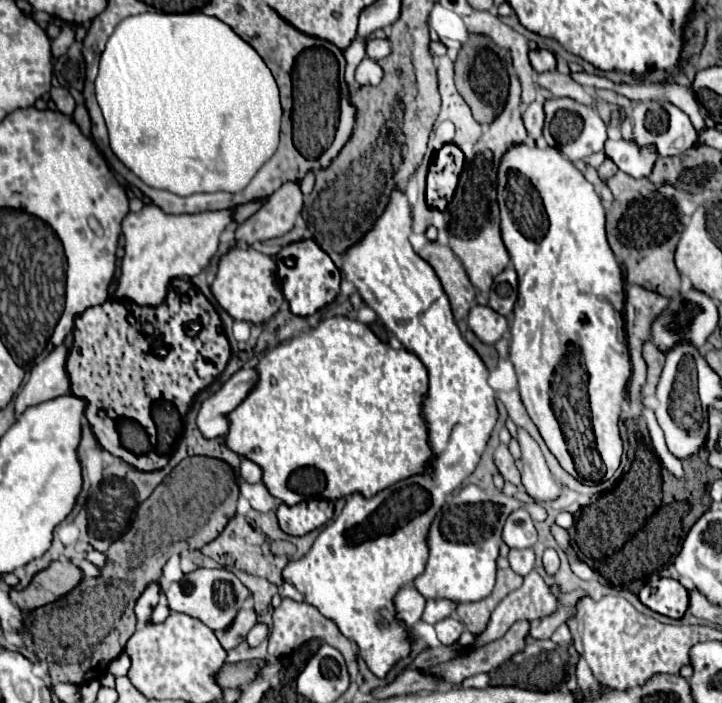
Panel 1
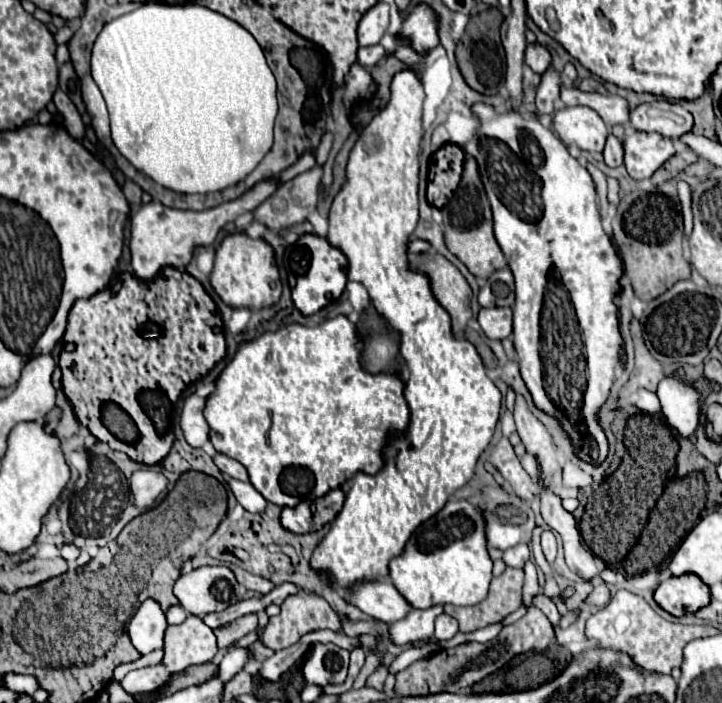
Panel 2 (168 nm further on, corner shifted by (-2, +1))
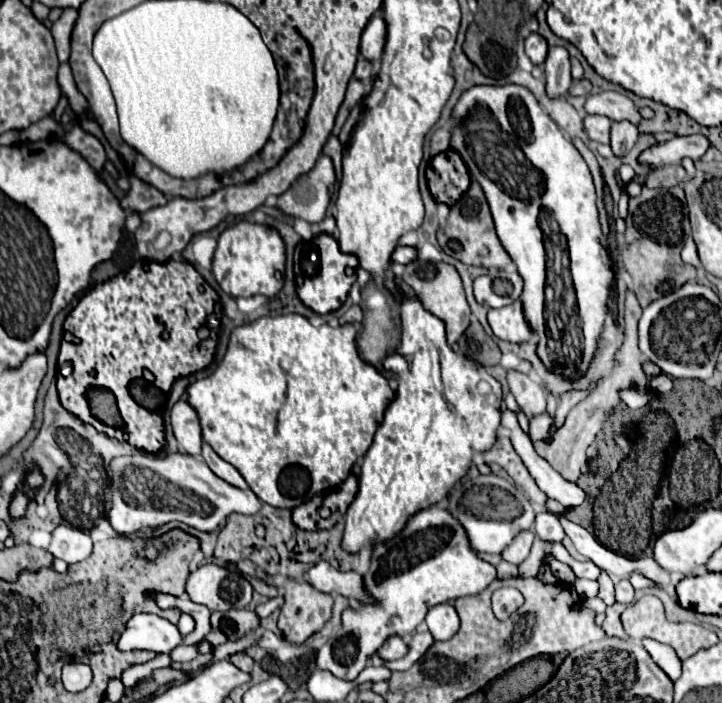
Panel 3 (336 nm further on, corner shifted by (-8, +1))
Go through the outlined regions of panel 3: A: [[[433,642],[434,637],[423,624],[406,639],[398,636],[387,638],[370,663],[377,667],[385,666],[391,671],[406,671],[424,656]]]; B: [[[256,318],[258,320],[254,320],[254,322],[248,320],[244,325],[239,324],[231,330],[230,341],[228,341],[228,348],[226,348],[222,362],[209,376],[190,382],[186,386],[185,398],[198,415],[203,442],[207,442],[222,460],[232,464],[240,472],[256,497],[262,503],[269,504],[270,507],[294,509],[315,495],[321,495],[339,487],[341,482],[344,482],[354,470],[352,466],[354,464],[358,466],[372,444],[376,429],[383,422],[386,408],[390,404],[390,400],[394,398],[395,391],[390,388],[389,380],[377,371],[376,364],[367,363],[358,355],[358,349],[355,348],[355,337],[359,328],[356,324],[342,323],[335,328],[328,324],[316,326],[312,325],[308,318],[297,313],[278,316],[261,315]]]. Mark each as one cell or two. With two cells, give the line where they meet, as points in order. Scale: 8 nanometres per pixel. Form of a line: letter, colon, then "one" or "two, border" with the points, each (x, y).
A: two, border (406, 639), (407, 651), (403, 656), (385, 661), (376, 655)
B: one

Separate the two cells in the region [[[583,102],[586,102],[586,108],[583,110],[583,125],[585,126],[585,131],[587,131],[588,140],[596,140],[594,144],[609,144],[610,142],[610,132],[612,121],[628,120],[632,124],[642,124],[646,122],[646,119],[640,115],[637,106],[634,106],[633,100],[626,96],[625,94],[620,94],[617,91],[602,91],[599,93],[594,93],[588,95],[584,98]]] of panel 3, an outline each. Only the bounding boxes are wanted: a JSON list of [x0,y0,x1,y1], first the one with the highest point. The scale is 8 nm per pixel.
[[583,91,646,124],[582,114,612,144]]

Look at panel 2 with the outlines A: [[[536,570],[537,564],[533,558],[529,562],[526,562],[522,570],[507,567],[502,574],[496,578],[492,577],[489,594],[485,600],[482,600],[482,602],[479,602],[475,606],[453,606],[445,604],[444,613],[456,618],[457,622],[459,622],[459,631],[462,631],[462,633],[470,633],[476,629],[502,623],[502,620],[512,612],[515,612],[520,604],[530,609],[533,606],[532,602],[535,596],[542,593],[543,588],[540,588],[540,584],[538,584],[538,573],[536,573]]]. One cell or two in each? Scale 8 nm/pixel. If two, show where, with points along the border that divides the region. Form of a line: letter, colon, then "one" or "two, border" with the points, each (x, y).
A: two, border (522, 570), (522, 587), (521, 603)

